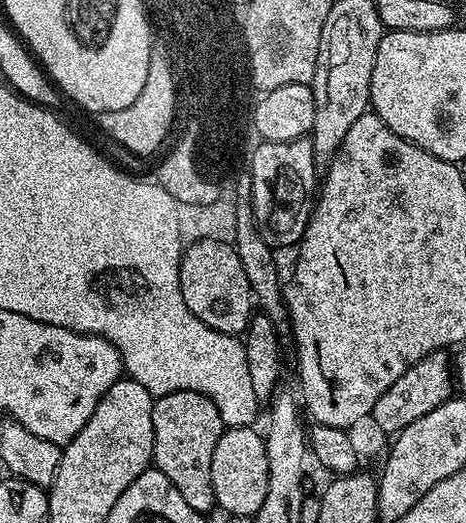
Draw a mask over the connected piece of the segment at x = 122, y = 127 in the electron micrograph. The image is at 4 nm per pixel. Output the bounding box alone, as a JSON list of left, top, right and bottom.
[97,50,176,154]

